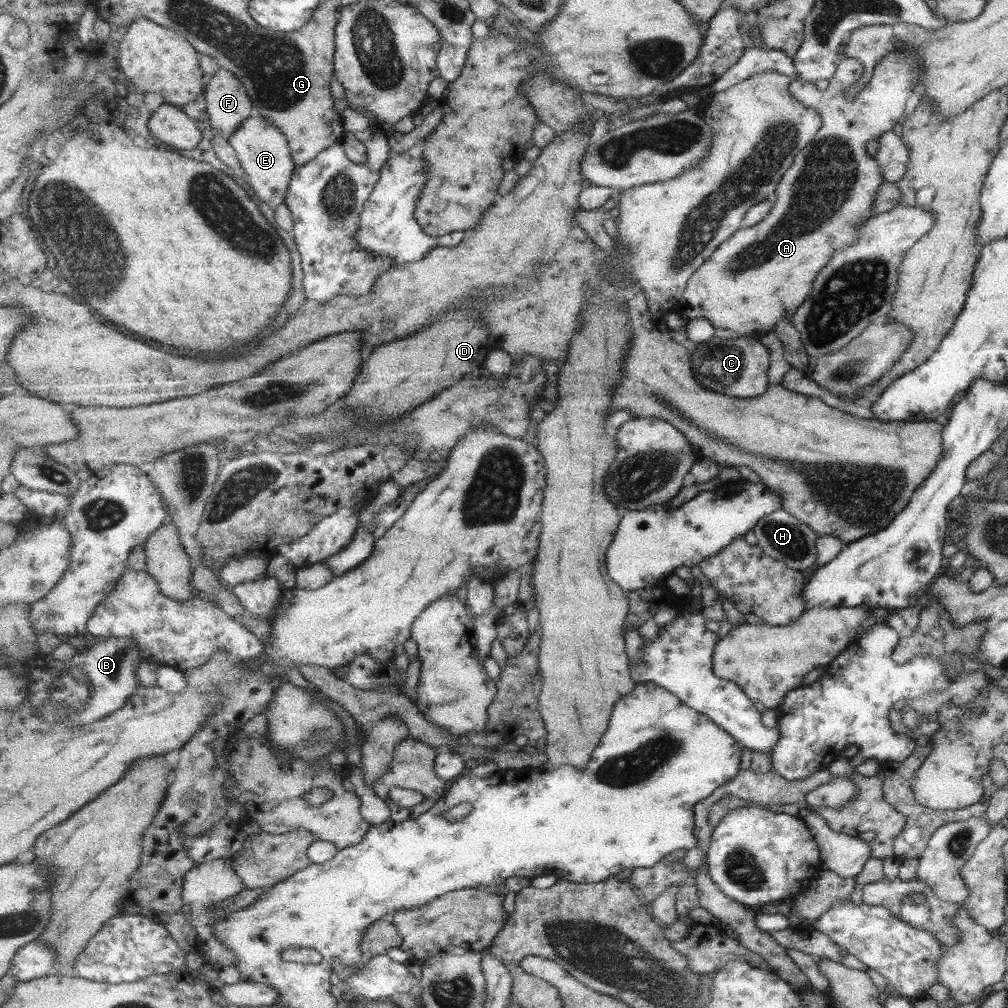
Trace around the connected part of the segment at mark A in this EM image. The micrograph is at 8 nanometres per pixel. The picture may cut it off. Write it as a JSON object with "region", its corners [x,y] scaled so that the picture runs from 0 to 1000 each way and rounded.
{"region":[[[900,50],[884,52],[884,54],[876,56],[876,60],[872,60],[866,66],[865,74],[860,80],[860,83],[848,92],[848,94],[840,96],[840,92],[838,91],[840,91],[843,85],[854,75],[854,72],[854,65],[850,63],[846,58],[836,58],[834,56],[827,74],[821,79],[821,84],[818,89],[812,89],[806,81],[793,79],[784,80],[782,85],[784,94],[797,103],[798,106],[806,107],[813,113],[814,118],[813,126],[808,133],[808,136],[788,155],[783,167],[775,174],[773,181],[770,183],[769,190],[767,191],[769,195],[771,195],[771,198],[769,198],[766,207],[761,209],[750,223],[733,226],[719,241],[712,242],[712,248],[708,249],[704,256],[689,269],[689,272],[685,276],[685,280],[682,283],[681,292],[679,292],[679,304],[672,308],[679,314],[682,314],[684,317],[697,314],[705,320],[708,326],[719,325],[727,329],[746,331],[748,334],[760,328],[765,328],[772,317],[775,317],[778,313],[787,313],[790,306],[799,298],[801,291],[805,288],[805,282],[809,273],[814,268],[814,265],[820,262],[824,253],[827,252],[829,248],[836,248],[849,239],[849,226],[863,214],[865,204],[867,204],[868,189],[870,189],[871,185],[875,182],[873,165],[867,160],[867,157],[858,150],[858,143],[860,143],[861,139],[871,137],[875,131],[884,130],[887,123],[894,120],[898,101],[900,101],[900,97],[902,97],[902,94],[906,91],[906,87],[911,83],[913,64],[910,63],[910,60],[906,58],[906,52],[904,52],[904,50],[902,50],[902,52],[900,52]]]}

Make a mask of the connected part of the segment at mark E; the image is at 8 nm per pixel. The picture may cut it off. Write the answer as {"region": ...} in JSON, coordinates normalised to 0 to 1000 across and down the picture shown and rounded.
{"region":[[[253,112],[239,122],[226,140],[235,150],[239,170],[242,170],[250,181],[255,195],[271,206],[283,201],[289,178],[292,177],[292,169],[295,166],[284,133],[265,119],[265,116]]]}

